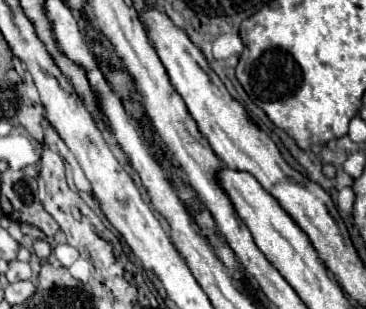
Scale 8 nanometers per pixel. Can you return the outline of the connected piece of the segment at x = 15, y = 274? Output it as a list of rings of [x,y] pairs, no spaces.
[[[10,262],[10,270],[6,272],[6,278],[8,282],[18,282],[18,280],[30,280],[32,276],[32,270],[30,270],[30,264],[26,262]]]

